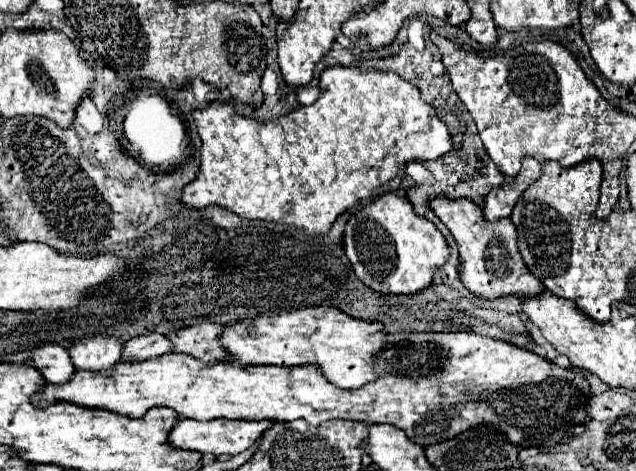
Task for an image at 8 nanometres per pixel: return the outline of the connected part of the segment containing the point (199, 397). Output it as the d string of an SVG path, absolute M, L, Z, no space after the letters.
M458 331L458 333L410 333L404 341L392 345L392 347L386 347L382 349L376 357L374 357L374 369L376 369L376 375L378 379L360 387L360 389L340 389L340 387L334 387L330 385L330 381L322 375L322 371L316 367L316 365L300 365L300 367L276 367L276 365L248 365L248 367L240 367L236 365L234 361L218 361L218 363L206 363L206 365L200 365L198 359L194 359L192 355L178 355L178 353L166 353L166 355L160 355L160 357L154 357L154 359L148 359L148 361L142 361L142 363L128 363L124 359L120 359L116 363L116 367L110 371L110 373L90 373L90 371L78 371L76 377L72 377L72 381L68 381L68 385L52 385L52 383L46 383L44 387L44 393L38 393L34 397L34 405L42 403L42 401L68 401L68 403L76 403L76 405L84 405L84 407L98 407L98 409L108 409L108 411L114 411L114 413L122 413L122 415L128 415L128 417L142 417L150 407L170 407L174 409L180 417L190 417L190 419L198 419L198 421L208 421L208 419L218 419L218 417L224 417L224 419L250 419L250 421L260 421L260 419L272 419L272 421L294 421L294 419L304 419L306 423L310 425L320 425L324 421L330 421L330 419L350 419L350 421L362 421L362 423L390 423L398 429L402 429L406 433L406 437L422 447L428 447L428 445L434 445L434 443L442 443L442 441L448 441L452 437L458 437L470 429L476 429L480 425L490 425L494 429L498 429L508 443L512 445L518 445L522 449L528 449L528 447L536 447L540 451L558 451L560 445L566 445L568 437L572 435L572 427L584 427L588 423L588 401L590 401L590 383L586 379L586 375L582 375L580 371L574 371L574 369L562 369L558 367L556 363L532 353L532 351L526 351L526 349L520 349L520 347L514 347L514 345L508 345L506 341L498 341L498 339L490 339L490 337L484 337L484 335L478 335L478 333L468 333L468 331Z

